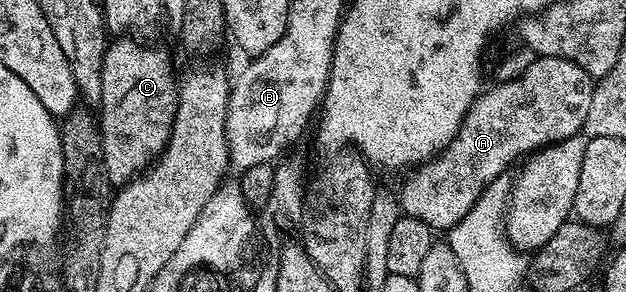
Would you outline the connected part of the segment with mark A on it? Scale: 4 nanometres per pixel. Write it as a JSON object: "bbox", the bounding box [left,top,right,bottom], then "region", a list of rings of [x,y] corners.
{"bbox":[399,56,594,232],"region":[[[537,56],[517,79],[497,82],[494,88],[486,87],[463,118],[459,134],[441,151],[441,155],[434,156],[406,175],[410,176],[406,178],[402,190],[399,190],[402,213],[419,218],[437,232],[447,232],[454,228],[471,210],[487,185],[506,175],[505,170],[509,164],[515,163],[520,156],[528,157],[549,145],[571,138],[581,130],[587,110],[590,109],[594,83],[594,77],[589,76],[587,70],[567,60]]]}

